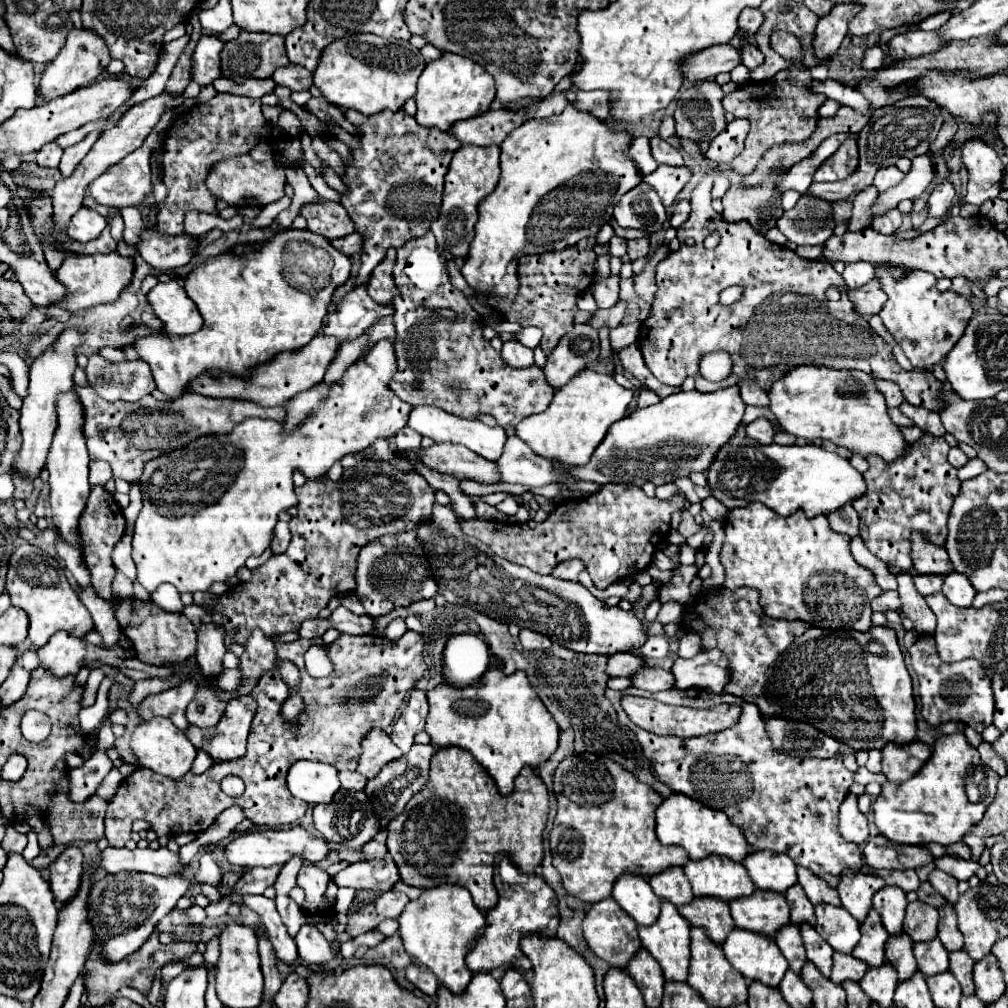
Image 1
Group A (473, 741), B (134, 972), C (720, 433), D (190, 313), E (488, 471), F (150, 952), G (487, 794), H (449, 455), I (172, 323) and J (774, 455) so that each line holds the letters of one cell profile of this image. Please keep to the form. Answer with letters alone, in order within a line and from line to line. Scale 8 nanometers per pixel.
A
B F
C
D I
E H
G
J

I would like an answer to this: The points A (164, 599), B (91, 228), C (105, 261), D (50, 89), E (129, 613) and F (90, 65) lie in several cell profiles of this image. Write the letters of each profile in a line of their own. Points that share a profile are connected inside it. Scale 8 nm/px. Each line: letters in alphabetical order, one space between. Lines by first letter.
A
B
C
D F
E

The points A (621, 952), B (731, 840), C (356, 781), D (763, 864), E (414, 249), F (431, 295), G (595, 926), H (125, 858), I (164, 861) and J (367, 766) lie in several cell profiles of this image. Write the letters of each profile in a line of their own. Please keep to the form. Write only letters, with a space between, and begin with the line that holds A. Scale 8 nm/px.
A G
B
C
D
E F
H I
J

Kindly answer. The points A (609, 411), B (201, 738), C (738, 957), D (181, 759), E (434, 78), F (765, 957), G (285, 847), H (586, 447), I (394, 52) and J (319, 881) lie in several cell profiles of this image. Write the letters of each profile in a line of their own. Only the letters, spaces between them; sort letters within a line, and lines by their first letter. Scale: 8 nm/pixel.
A H
B
C F
D
E
G
I
J

